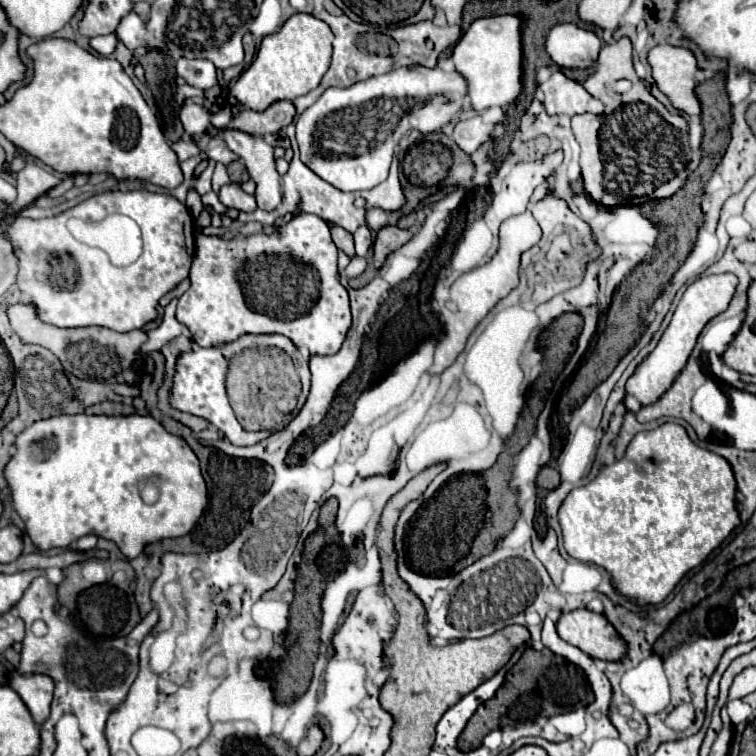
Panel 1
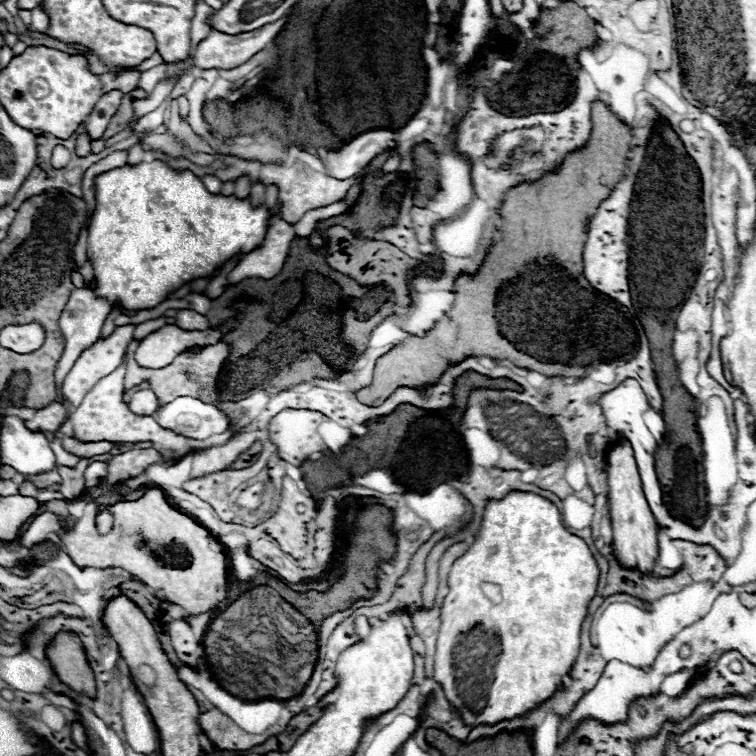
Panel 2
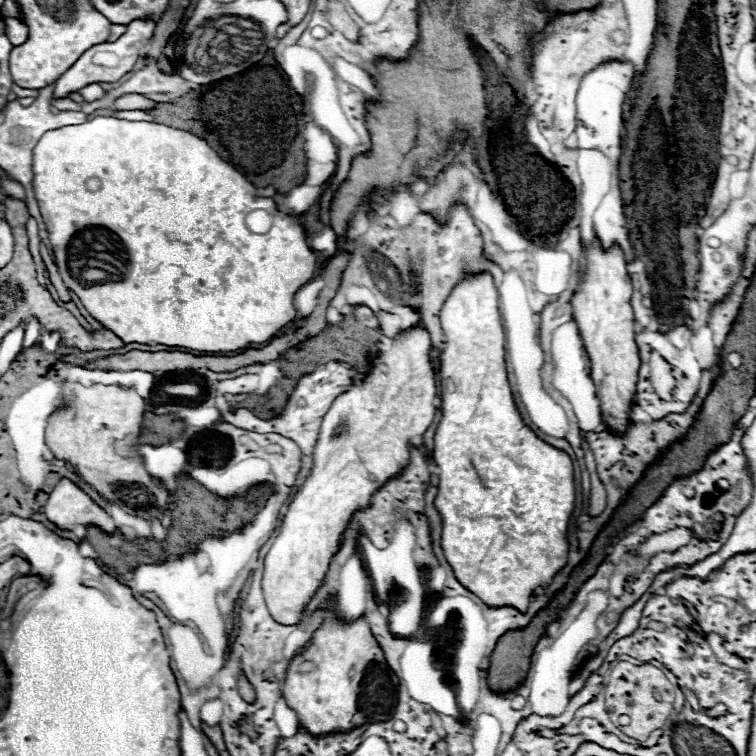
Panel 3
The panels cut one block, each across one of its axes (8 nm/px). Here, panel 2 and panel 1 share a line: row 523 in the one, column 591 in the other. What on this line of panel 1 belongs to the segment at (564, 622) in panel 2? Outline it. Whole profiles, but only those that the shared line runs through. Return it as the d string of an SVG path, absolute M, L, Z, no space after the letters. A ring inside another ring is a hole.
M666 422L666 424L662 424L656 430L648 430L648 432L636 434L632 438L632 442L630 442L630 446L628 446L628 450L626 450L622 460L614 462L608 468L602 468L600 474L590 484L574 488L566 496L566 500L564 500L562 508L560 508L560 526L562 526L562 534L564 534L564 548L566 548L566 552L572 558L582 560L582 562L592 562L592 564L602 566L604 570L608 570L612 574L614 582L616 582L616 590L620 594L624 594L626 598L634 600L636 604L658 604L674 590L674 586L682 580L682 576L688 570L700 566L710 556L710 552L716 550L730 536L730 532L736 526L740 526L740 516L738 516L738 510L736 510L736 480L734 480L734 472L732 472L732 466L728 464L728 460L724 460L722 456L718 456L718 454L714 454L714 452L710 452L706 448L696 446L688 438L686 430L680 424Z

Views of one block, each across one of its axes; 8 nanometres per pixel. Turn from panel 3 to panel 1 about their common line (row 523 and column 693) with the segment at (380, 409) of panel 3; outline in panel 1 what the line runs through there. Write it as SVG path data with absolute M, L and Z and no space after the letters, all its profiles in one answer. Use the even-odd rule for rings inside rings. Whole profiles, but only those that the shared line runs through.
M718 274L718 276L702 276L698 280L694 280L686 292L682 294L682 300L678 302L674 316L670 320L670 326L666 328L664 336L660 338L658 346L650 352L650 356L636 368L634 376L628 378L626 382L626 392L632 394L634 398L640 400L642 406L650 406L656 404L660 400L660 396L672 386L672 380L676 380L676 376L682 372L682 368L688 362L688 356L692 352L692 348L696 346L696 340L702 332L702 328L718 314L722 314L728 306L730 300L736 292L736 284L738 278L734 274Z

